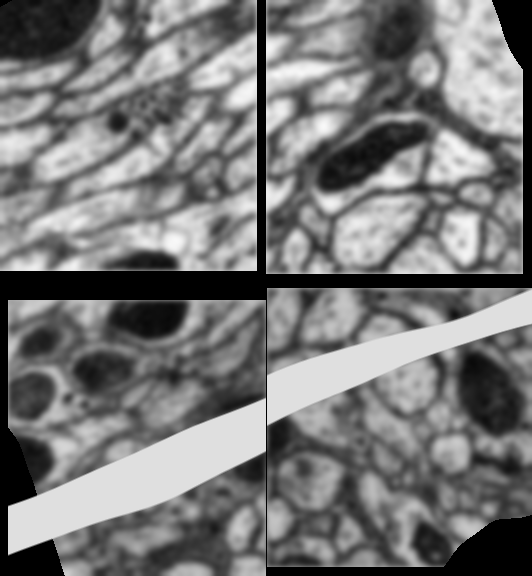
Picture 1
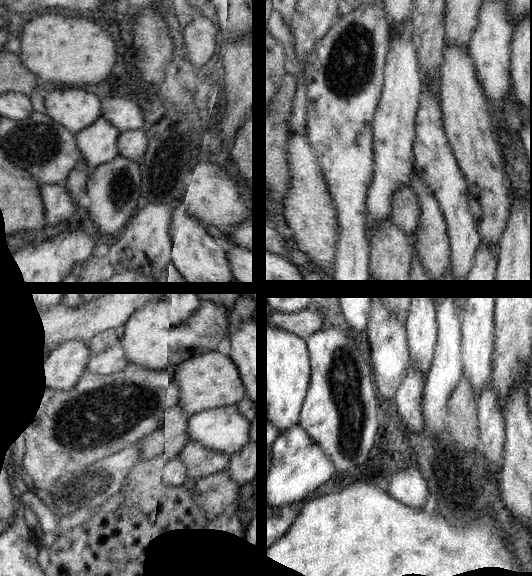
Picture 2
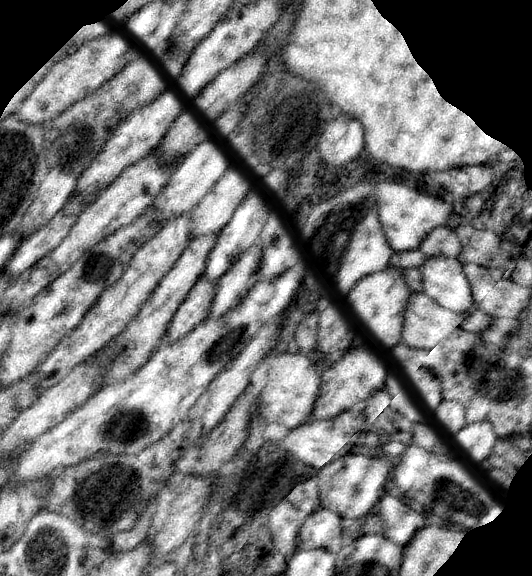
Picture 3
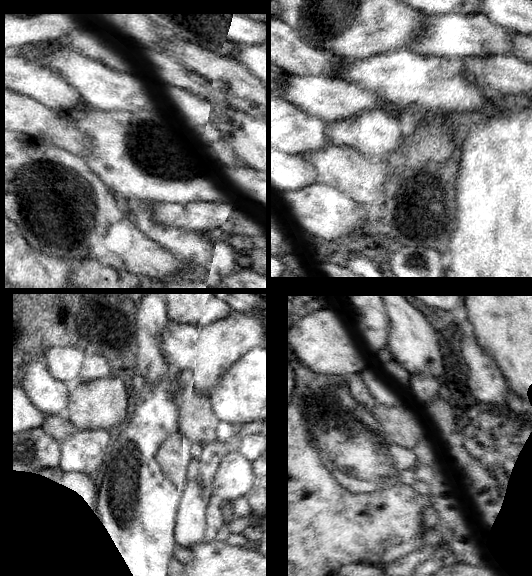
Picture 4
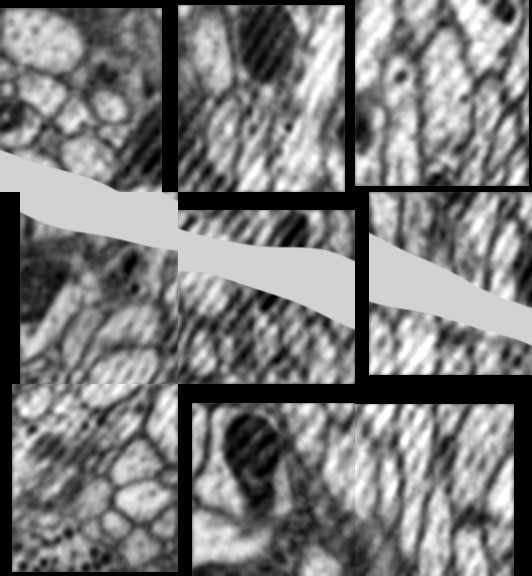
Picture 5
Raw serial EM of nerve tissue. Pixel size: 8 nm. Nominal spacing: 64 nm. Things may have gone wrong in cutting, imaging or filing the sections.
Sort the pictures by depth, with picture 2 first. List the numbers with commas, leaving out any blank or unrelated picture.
2, 1, 3, 5, 4

